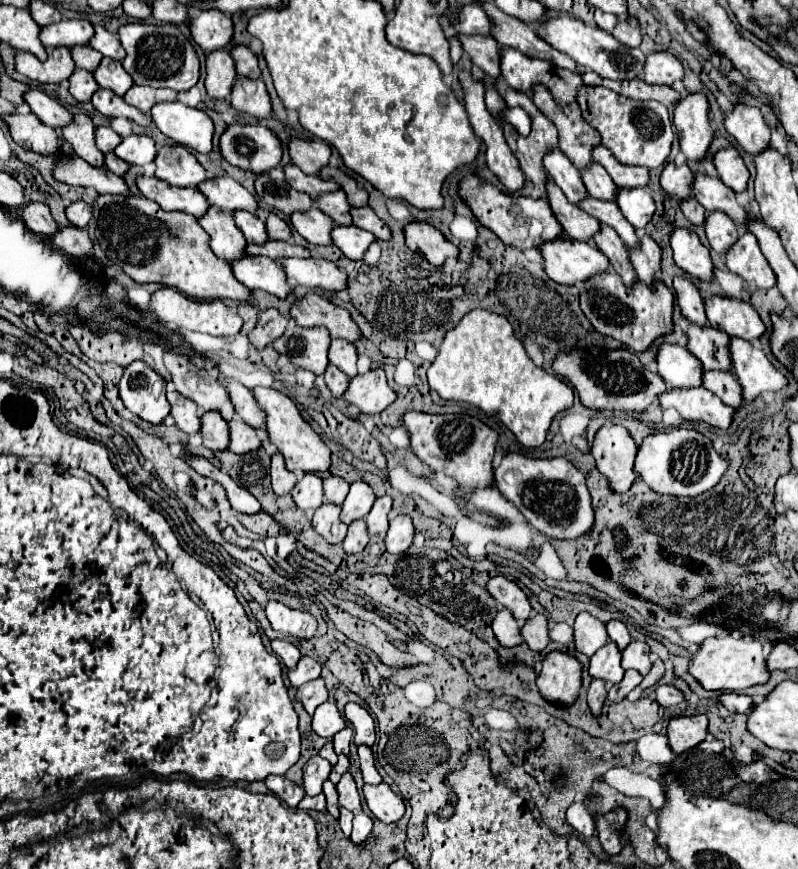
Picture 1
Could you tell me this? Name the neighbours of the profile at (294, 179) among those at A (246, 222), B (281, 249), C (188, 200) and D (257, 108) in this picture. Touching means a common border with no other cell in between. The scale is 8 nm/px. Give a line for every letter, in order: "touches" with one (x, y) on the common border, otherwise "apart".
A: apart
B: apart
C: apart
D: apart

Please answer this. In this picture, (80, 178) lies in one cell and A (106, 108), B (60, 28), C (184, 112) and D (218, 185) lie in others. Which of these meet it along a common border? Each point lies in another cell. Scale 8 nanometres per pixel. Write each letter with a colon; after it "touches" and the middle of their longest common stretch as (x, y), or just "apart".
A: apart
B: apart
C: apart
D: apart

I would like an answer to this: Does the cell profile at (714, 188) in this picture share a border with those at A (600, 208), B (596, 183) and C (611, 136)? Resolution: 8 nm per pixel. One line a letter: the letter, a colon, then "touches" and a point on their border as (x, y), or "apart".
A: apart
B: apart
C: apart

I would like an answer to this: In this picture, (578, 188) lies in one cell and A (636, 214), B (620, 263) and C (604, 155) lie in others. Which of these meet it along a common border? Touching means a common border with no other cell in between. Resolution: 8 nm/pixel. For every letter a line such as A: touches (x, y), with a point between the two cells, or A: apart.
A: apart
B: apart
C: apart

